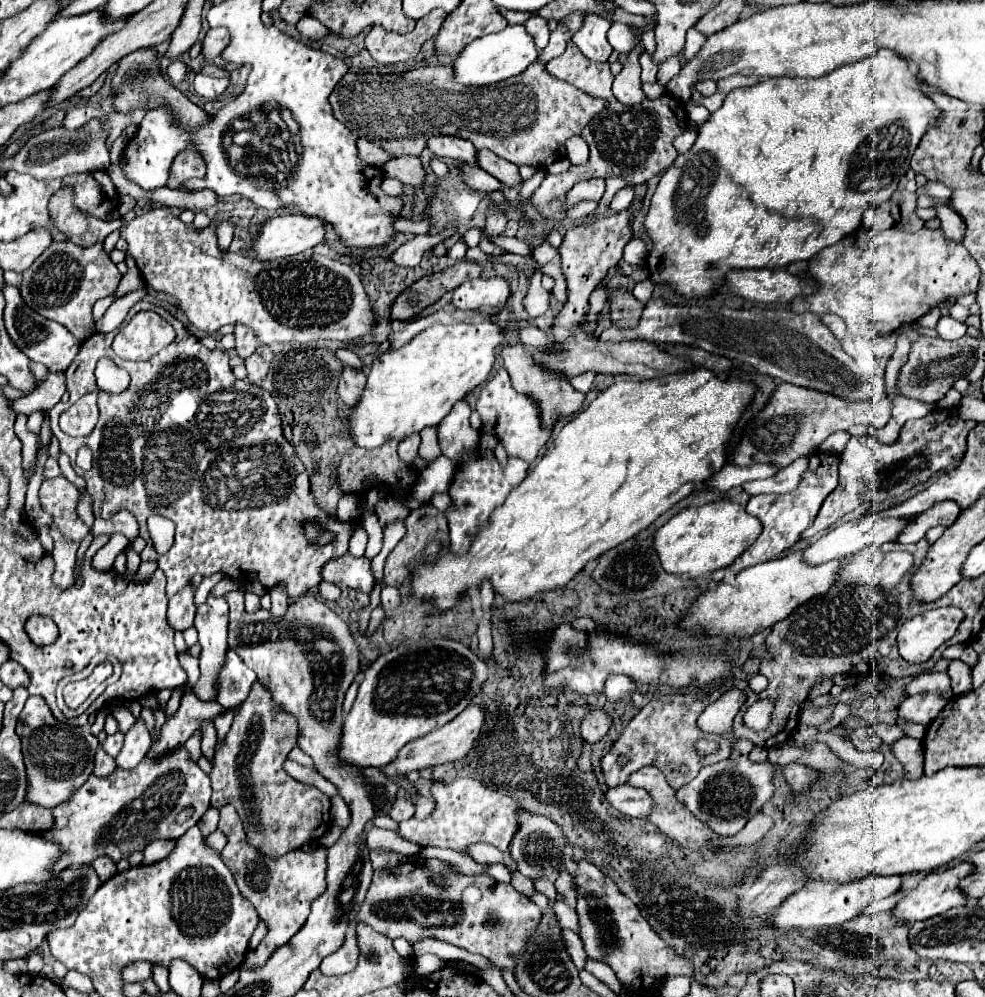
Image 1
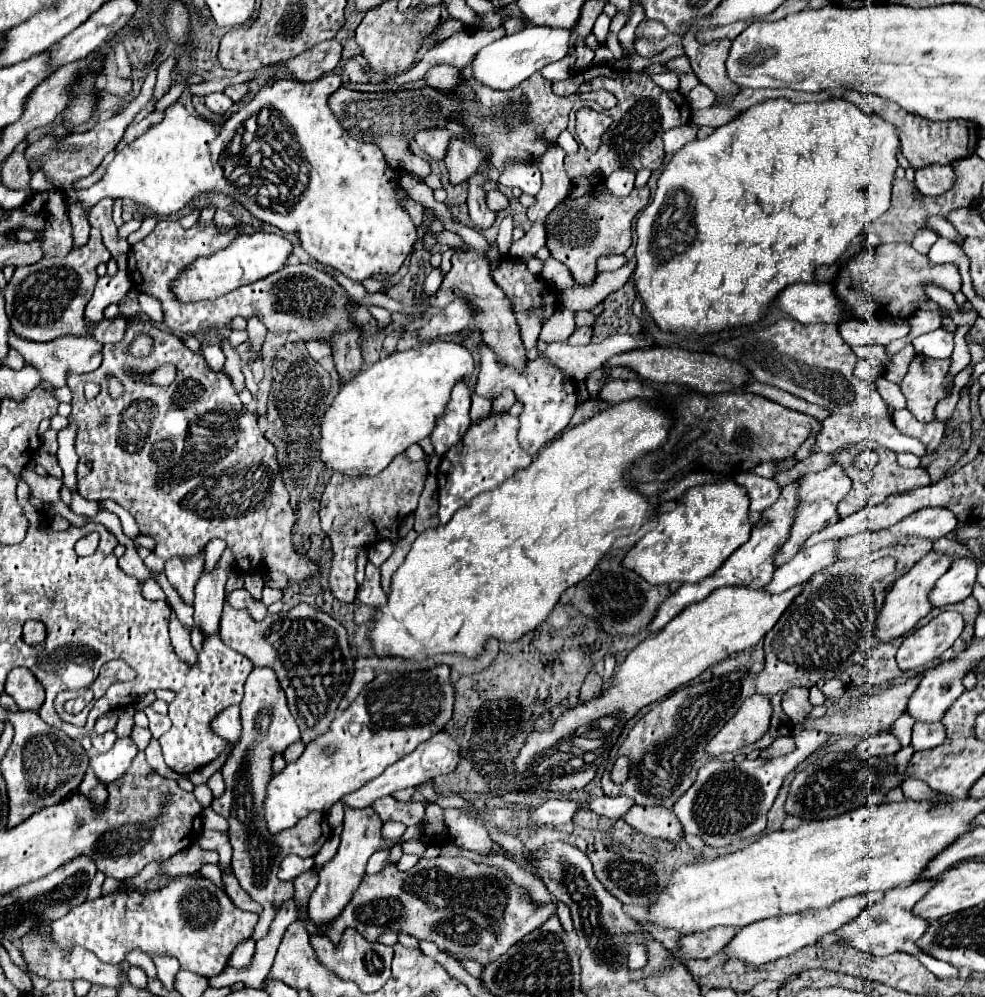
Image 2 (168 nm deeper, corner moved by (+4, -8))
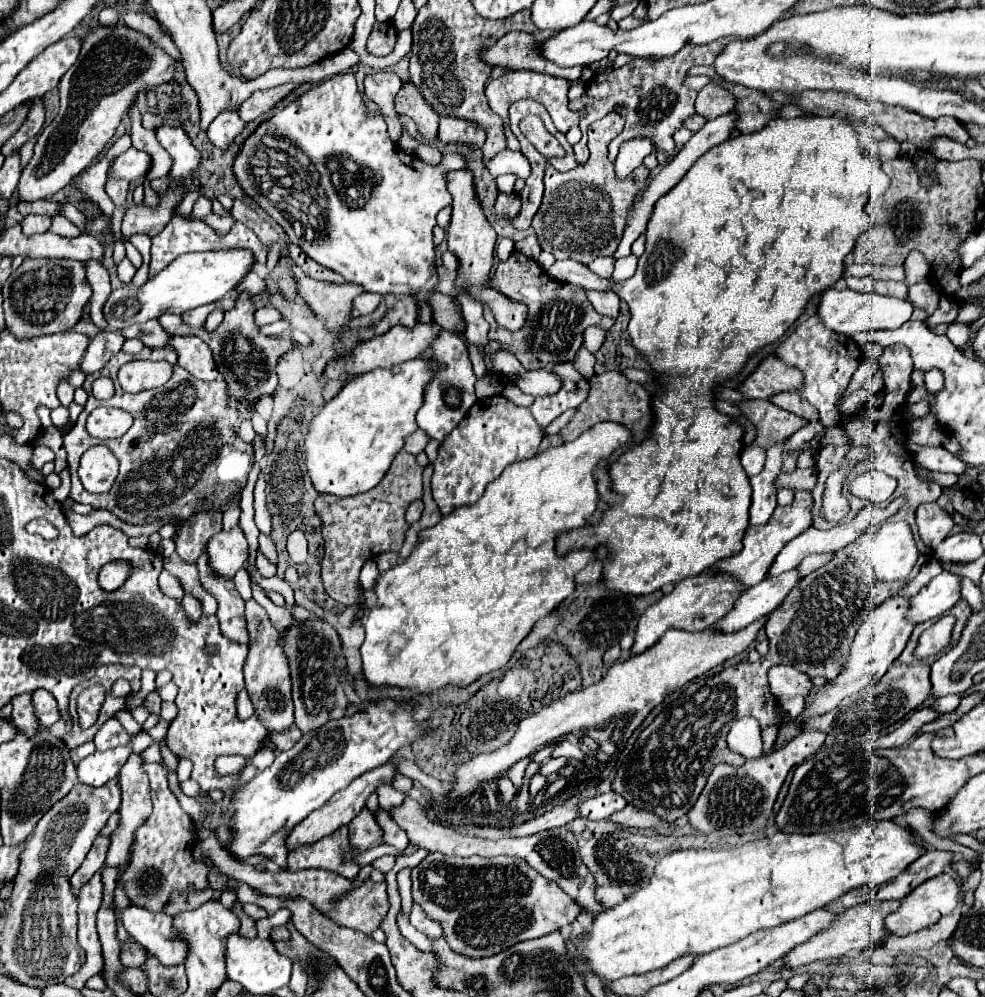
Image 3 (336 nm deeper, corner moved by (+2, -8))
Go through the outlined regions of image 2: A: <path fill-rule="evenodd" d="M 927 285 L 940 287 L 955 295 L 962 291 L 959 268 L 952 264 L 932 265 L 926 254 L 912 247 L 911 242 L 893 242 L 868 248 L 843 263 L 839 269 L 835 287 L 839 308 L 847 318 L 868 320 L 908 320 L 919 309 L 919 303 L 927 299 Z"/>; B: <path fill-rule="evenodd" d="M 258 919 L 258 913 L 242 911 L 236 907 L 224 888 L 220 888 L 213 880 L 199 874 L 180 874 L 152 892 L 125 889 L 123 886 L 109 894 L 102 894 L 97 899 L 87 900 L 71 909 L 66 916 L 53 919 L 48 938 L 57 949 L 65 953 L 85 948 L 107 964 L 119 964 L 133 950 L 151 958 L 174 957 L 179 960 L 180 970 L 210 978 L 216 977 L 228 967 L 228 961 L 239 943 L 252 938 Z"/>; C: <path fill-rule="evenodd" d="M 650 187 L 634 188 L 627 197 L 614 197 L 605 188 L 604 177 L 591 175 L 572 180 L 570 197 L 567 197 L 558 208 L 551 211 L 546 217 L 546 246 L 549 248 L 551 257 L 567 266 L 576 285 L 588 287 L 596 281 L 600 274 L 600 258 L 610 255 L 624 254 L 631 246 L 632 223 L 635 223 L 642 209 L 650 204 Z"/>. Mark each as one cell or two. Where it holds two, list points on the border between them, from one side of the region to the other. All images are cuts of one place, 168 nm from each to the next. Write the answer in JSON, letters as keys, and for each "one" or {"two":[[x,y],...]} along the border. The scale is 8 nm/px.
{"A":"one","B":"one","C":"one"}

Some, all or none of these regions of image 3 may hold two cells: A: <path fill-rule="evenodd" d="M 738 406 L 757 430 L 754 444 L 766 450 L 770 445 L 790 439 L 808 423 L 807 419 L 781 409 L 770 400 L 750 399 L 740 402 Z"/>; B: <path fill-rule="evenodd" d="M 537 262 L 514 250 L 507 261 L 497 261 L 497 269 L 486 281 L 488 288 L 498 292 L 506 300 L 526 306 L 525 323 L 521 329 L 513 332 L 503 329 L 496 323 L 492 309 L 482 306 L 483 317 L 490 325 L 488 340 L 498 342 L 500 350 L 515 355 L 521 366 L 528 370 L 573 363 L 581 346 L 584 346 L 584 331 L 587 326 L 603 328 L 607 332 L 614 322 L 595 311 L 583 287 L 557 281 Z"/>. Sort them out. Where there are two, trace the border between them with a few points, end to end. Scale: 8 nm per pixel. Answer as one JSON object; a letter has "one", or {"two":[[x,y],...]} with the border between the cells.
{"A":"one","B":"one"}

